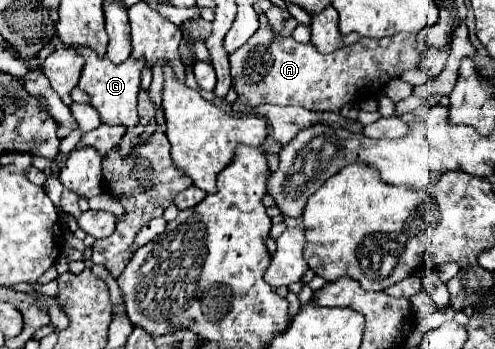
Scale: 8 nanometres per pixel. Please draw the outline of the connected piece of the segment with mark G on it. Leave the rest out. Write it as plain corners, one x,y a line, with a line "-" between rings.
75,47
77,53
85,59
85,65
81,69
81,79
79,79
79,89
89,93
91,97
91,107
95,107
101,115
101,121
107,125
117,125
123,123
127,127
133,127
139,123
139,113
137,113
137,91
141,85
141,61
135,61
129,57
121,65
113,65
109,57
99,57
95,51
87,47

